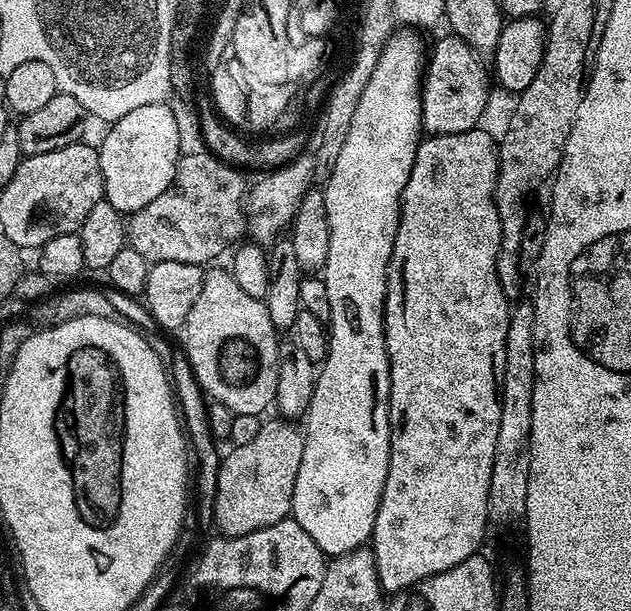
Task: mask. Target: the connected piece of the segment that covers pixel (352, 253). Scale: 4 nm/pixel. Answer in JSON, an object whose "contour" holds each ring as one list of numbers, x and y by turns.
{"contour":[[398,29,389,38,379,56,379,64,371,74,363,96,359,96,359,108,355,108,355,117,351,119,351,132,347,132,347,140,343,149,339,151,339,160,335,160,333,169,328,171,329,183,323,186,325,194,327,216,330,220,330,252,327,253,323,279,327,286,327,295,330,300,330,314,327,319,329,333,329,350,325,353,324,362,320,363,317,371,315,392,311,396,309,410,303,415,303,433,305,447,303,448,303,464,299,464,299,472,295,476,295,492,293,493,293,509,291,516,319,544,319,548,327,556,349,554,352,550,360,550,372,539,375,528,375,516,379,512,379,500,383,496,383,488,387,480,387,464,389,463,389,357,385,347,385,280,389,269,389,261,393,255,393,245,397,235,397,225,401,219,401,193,411,176,411,168,415,164,417,146,423,137,421,125,421,83,423,81,423,67,427,61,427,46,421,43,416,29]]}

